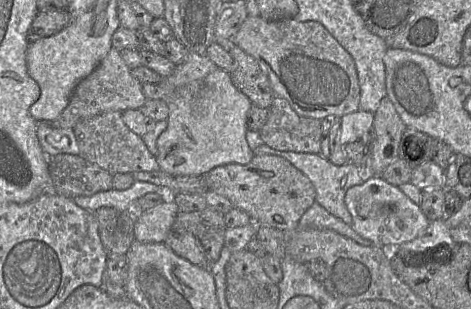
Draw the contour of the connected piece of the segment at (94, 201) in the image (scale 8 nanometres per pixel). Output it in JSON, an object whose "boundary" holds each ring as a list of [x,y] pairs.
{"boundary":[[[135,181],[126,190],[111,189],[95,193],[91,196],[78,196],[75,203],[90,212],[102,207],[112,207],[119,211],[134,210],[136,201],[147,193],[161,192],[162,189],[155,184],[143,181]]]}

